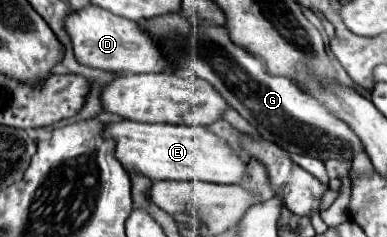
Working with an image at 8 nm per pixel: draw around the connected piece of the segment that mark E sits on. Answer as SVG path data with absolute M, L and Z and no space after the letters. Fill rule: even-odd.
M121 120L107 124L103 138L111 138L115 142L115 158L127 174L145 176L149 180L203 180L215 184L237 184L245 176L245 164L239 156L227 142L211 134L205 126L143 124Z

